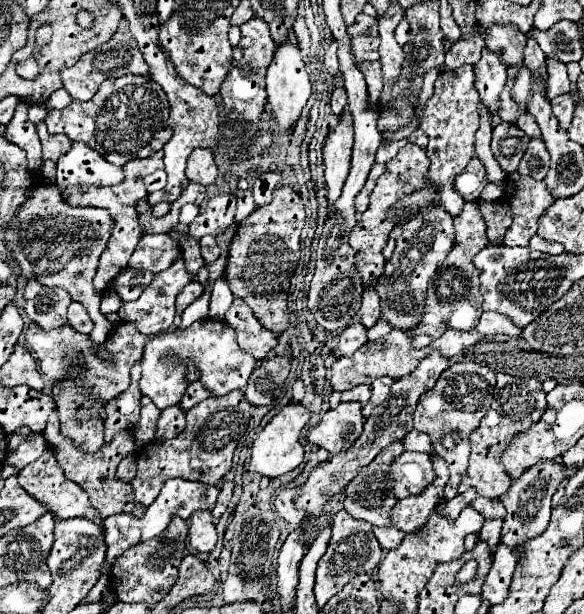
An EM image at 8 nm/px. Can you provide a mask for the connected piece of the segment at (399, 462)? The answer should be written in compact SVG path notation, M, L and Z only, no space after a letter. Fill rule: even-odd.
M407 451L393 459L389 473L393 483L393 495L397 499L423 493L437 477L429 453L407 453Z

